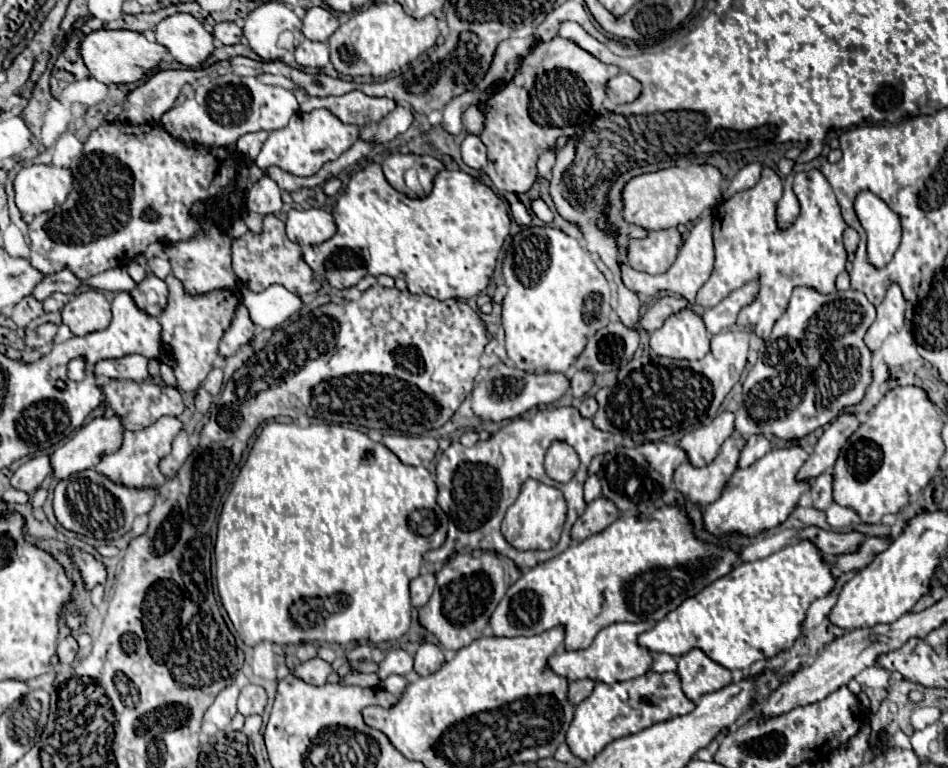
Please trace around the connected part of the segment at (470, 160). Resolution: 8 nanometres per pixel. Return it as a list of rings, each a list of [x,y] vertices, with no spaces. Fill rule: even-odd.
[[[468,134],[464,138],[462,160],[474,170],[482,170],[486,166],[486,146],[482,144],[482,140],[476,134]]]

